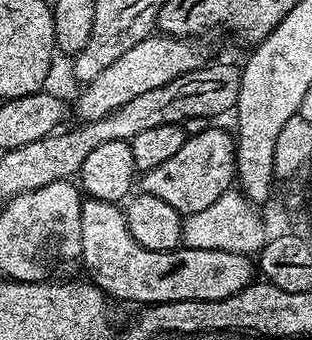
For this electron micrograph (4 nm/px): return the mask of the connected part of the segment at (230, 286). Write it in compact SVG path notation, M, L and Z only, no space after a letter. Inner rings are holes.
M86 197L81 203L79 228L80 265L85 265L88 281L113 300L118 298L121 302L140 304L222 302L255 280L255 262L248 254L189 247L175 250L143 248L127 228L124 209L112 202Z

